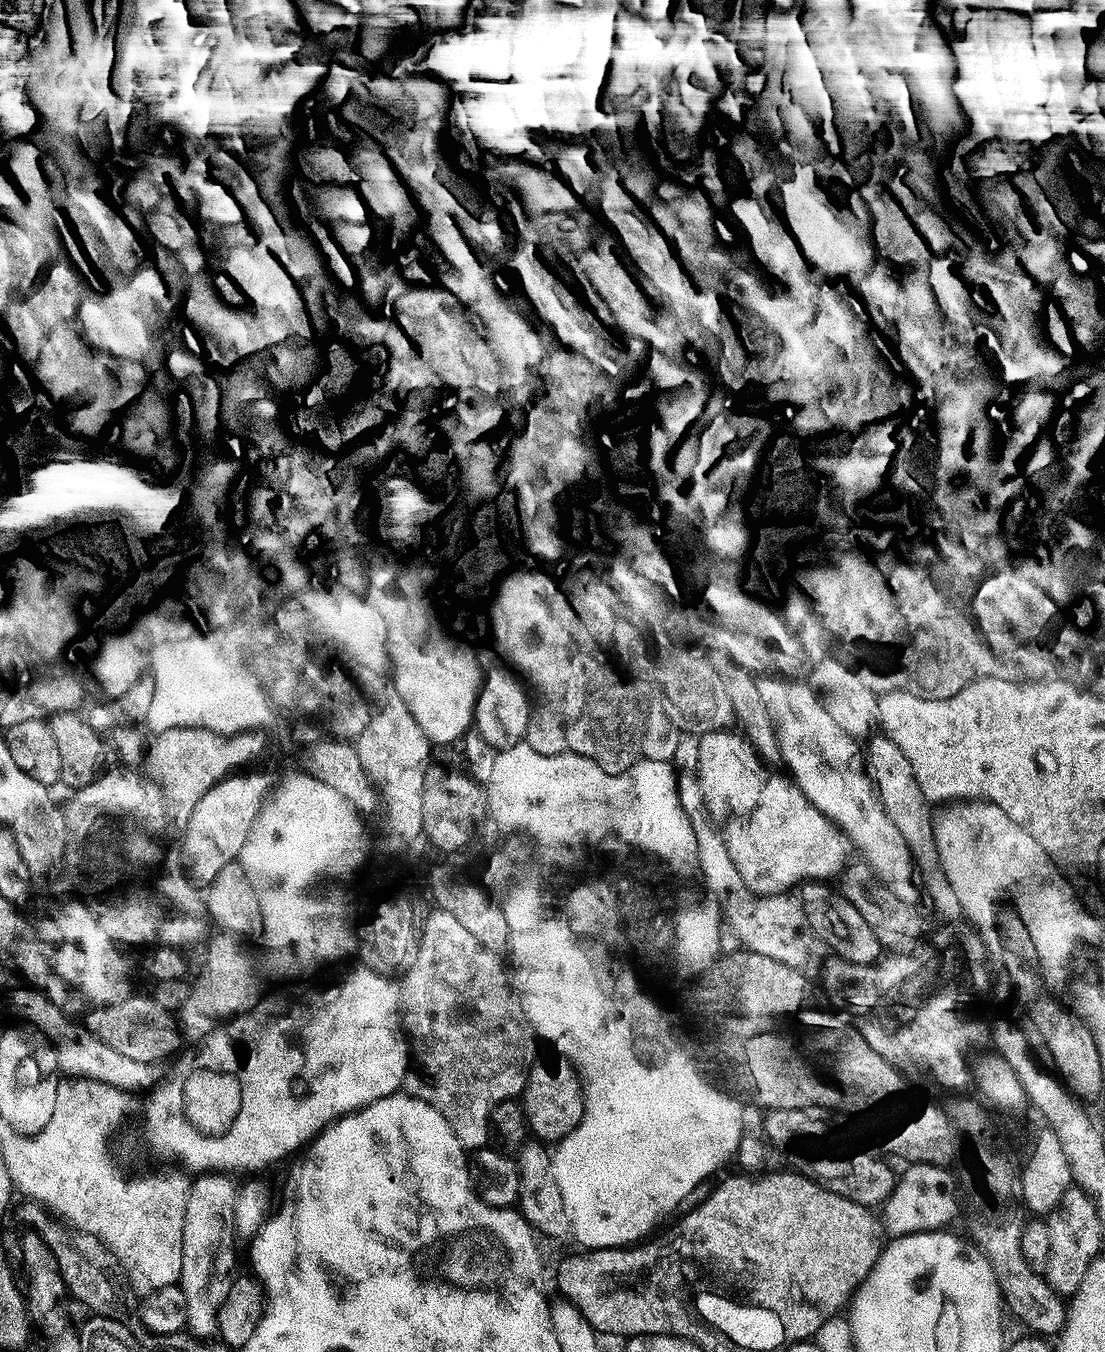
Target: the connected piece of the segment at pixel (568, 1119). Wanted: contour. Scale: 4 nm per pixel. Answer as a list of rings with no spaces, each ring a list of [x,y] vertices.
[[[549,1056],[535,1064],[523,1103],[537,1141],[558,1144],[576,1132],[587,1112],[586,1088],[576,1066],[567,1057]]]

